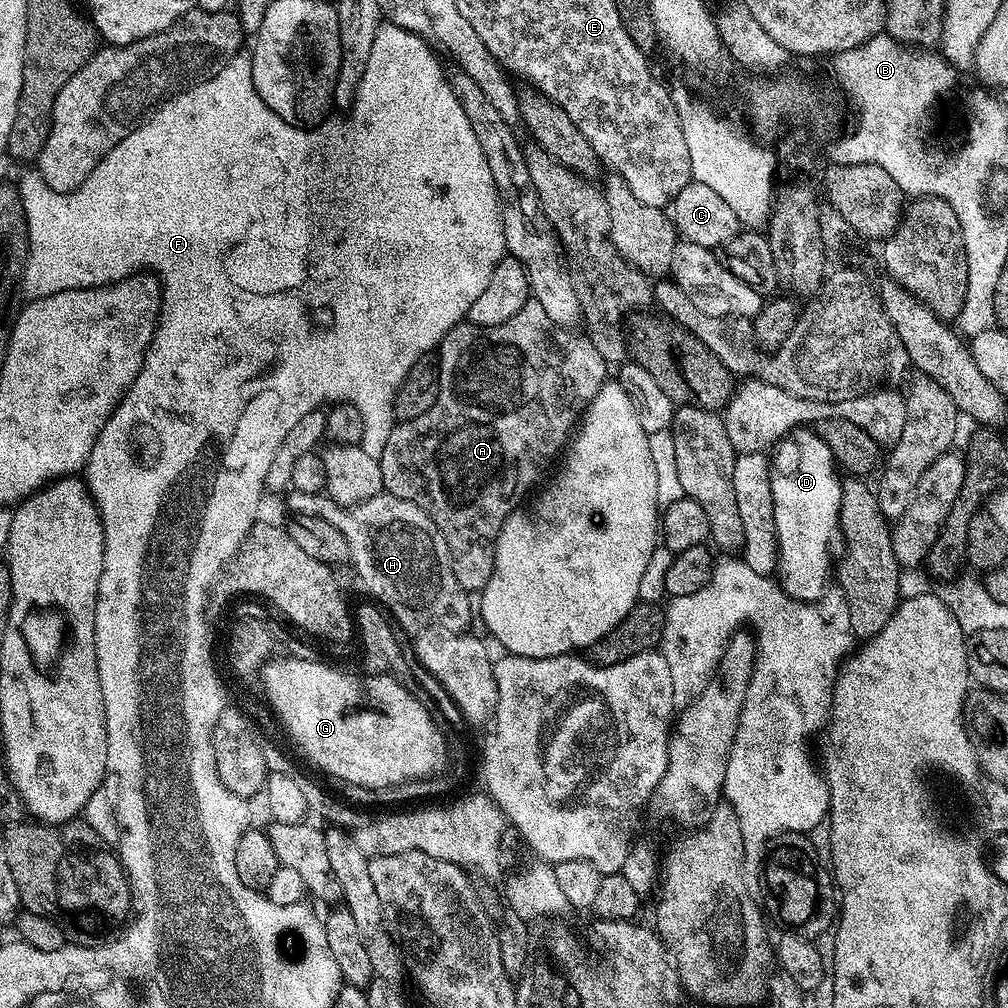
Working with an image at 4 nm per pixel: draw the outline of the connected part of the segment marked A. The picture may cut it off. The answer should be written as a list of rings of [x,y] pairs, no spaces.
[[[531,298],[525,302],[522,310],[518,310],[518,314],[514,314],[514,318],[506,318],[506,322],[493,328],[480,328],[476,324],[467,322],[454,325],[441,338],[438,345],[438,353],[440,352],[438,383],[440,389],[436,395],[434,406],[430,406],[430,410],[426,410],[426,414],[418,414],[418,418],[399,421],[393,427],[390,439],[386,442],[386,450],[382,450],[380,455],[379,462],[384,491],[398,498],[406,498],[406,502],[414,502],[431,518],[434,526],[438,526],[442,538],[446,538],[446,546],[452,559],[454,578],[458,578],[458,586],[462,586],[469,594],[479,593],[486,586],[486,582],[494,570],[496,539],[506,522],[506,518],[515,508],[521,507],[529,499],[528,491],[536,483],[538,483],[537,485],[541,483],[540,475],[551,466],[552,459],[556,455],[559,457],[565,451],[566,445],[573,439],[584,413],[587,412],[588,407],[592,405],[596,395],[609,379],[610,368],[604,363],[602,354],[598,354],[598,350],[594,350],[587,335],[581,334],[579,331],[577,331],[578,333],[572,331],[576,330],[555,324],[546,314],[545,308]]]

